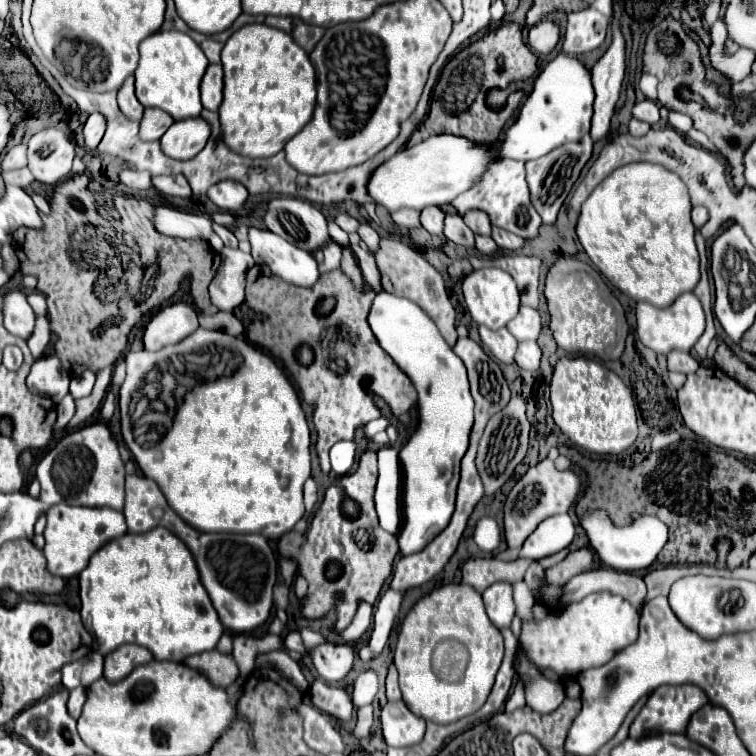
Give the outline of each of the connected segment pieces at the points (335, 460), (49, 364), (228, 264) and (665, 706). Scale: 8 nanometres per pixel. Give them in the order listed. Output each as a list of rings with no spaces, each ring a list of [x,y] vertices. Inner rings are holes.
[[[341,440],[341,442],[337,442],[337,444],[331,448],[329,456],[331,456],[333,472],[339,474],[339,476],[345,474],[345,472],[353,466],[353,462],[355,462],[355,442],[351,442],[351,440]]]
[[[43,356],[31,366],[27,388],[33,394],[49,396],[57,404],[69,392],[69,374],[63,370],[57,356]]]
[[[223,248],[221,250],[221,266],[209,286],[211,304],[217,306],[221,312],[233,312],[241,306],[245,296],[245,274],[253,266],[251,254],[241,250]]]
[[[679,684],[679,686],[659,686],[647,700],[647,704],[641,708],[641,712],[637,714],[637,718],[633,720],[631,728],[629,728],[629,736],[631,738],[643,738],[647,736],[651,730],[659,730],[659,732],[673,732],[673,734],[685,734],[691,716],[709,702],[709,698],[705,696],[705,692],[701,688],[697,688],[695,684]]]

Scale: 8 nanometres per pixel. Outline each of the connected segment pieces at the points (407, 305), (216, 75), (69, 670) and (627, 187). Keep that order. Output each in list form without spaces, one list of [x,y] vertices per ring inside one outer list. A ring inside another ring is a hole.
[[[379,292],[373,300],[371,314],[369,314],[369,326],[373,334],[377,336],[379,346],[393,358],[393,362],[409,376],[409,380],[415,384],[419,392],[419,426],[415,434],[409,438],[409,442],[401,448],[399,460],[403,468],[403,528],[399,532],[399,548],[401,554],[413,554],[425,548],[445,526],[449,524],[453,512],[455,512],[455,498],[457,498],[457,484],[459,484],[459,472],[461,472],[461,458],[465,456],[469,448],[469,436],[473,428],[473,398],[469,392],[469,380],[467,370],[461,362],[461,358],[455,356],[455,352],[447,346],[447,342],[441,338],[437,326],[433,320],[411,300]]]
[[[209,64],[201,80],[203,108],[217,112],[223,102],[223,68],[221,64]]]
[[[93,652],[87,658],[79,660],[79,662],[71,662],[65,664],[63,668],[63,686],[67,690],[73,690],[77,686],[87,688],[89,684],[97,682],[99,678],[103,678],[103,656]]]
[[[635,162],[617,168],[585,200],[577,222],[577,236],[591,262],[603,276],[635,302],[643,300],[657,308],[671,306],[681,294],[699,282],[699,254],[695,246],[695,226],[691,222],[691,202],[683,180],[663,166]]]

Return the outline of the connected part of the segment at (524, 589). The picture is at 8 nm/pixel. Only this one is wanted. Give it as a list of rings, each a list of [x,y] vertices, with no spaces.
[[[525,582],[513,584],[513,598],[515,598],[515,604],[517,604],[517,616],[521,618],[521,622],[531,622],[535,598],[533,598],[529,586]]]

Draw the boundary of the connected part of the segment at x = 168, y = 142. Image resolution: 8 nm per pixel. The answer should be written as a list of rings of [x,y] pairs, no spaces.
[[[185,118],[173,122],[173,126],[161,138],[161,150],[173,160],[191,160],[209,140],[209,124],[203,118]]]

